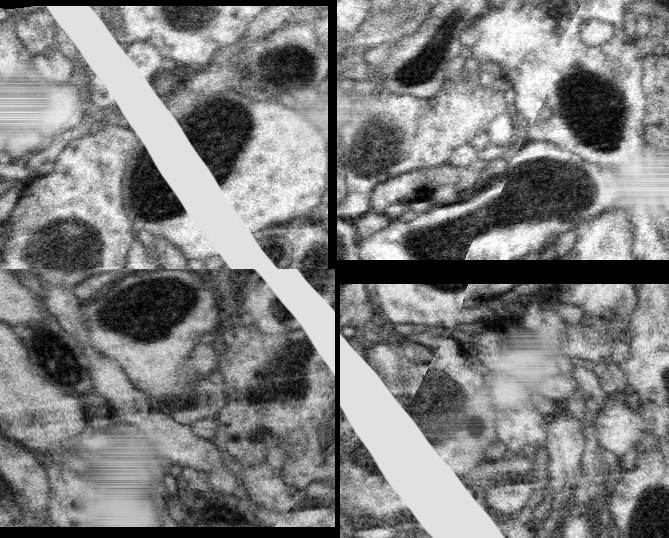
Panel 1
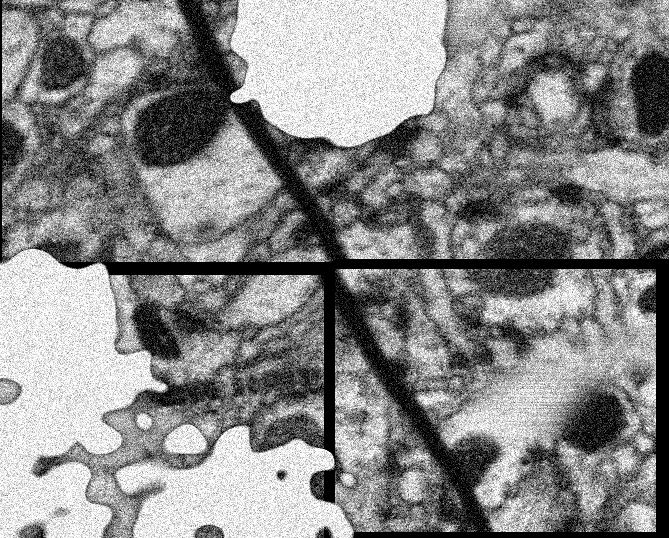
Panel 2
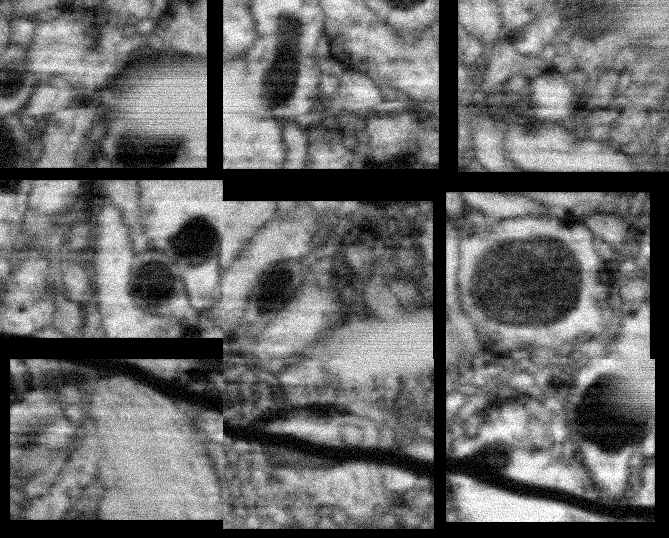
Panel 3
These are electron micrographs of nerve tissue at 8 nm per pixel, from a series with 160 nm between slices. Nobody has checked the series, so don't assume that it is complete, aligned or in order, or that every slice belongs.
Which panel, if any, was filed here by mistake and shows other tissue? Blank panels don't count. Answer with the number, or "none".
none

